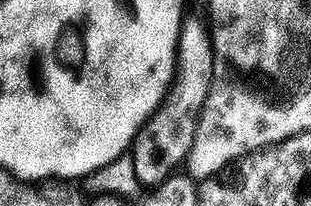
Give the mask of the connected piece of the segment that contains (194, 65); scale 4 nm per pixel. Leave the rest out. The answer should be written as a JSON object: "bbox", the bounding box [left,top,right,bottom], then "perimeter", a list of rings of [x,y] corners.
{"bbox":[130,16,214,188],"perimeter":[[[188,16],[180,23],[176,45],[176,75],[173,76],[164,99],[160,101],[160,106],[149,116],[132,141],[130,157],[141,187],[155,188],[177,173],[190,152],[190,144],[194,144],[194,132],[198,128],[196,117],[200,115],[202,104],[206,104],[206,96],[210,92],[214,76],[212,35],[205,19],[200,18]]]}

